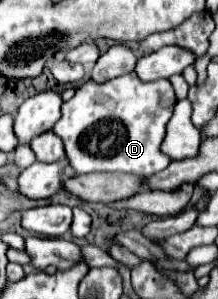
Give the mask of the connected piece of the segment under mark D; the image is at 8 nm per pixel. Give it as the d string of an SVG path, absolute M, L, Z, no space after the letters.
M135 72L125 76L113 78L105 84L97 84L95 80L87 80L81 84L71 100L63 104L63 116L53 126L53 132L63 140L65 154L69 164L77 174L91 174L91 172L133 172L139 176L153 176L169 166L169 158L161 154L159 146L165 138L167 122L171 120L175 94L169 80L153 80L143 82L137 80Z

